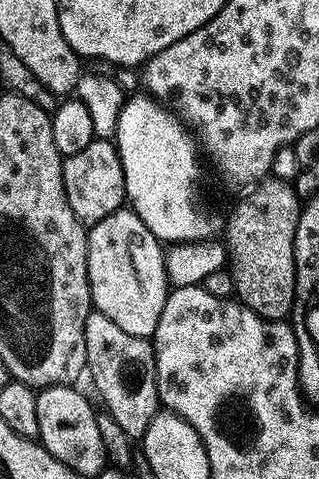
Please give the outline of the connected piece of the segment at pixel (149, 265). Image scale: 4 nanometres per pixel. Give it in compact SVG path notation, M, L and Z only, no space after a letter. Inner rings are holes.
M128 207L115 209L106 215L106 219L88 229L88 285L92 288L92 304L102 315L114 319L114 323L118 323L118 327L122 327L122 331L127 331L129 335L151 338L156 332L158 319L170 292L164 254L160 240Z

